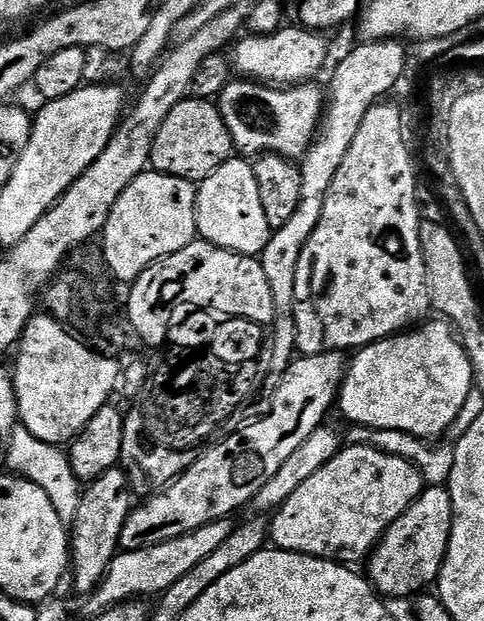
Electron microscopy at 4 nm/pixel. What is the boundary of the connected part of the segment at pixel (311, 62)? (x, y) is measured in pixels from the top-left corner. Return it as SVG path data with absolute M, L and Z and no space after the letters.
M283 26L270 35L251 34L237 40L233 48L232 67L239 76L263 85L297 85L311 82L326 63L325 34L308 31L301 26Z

